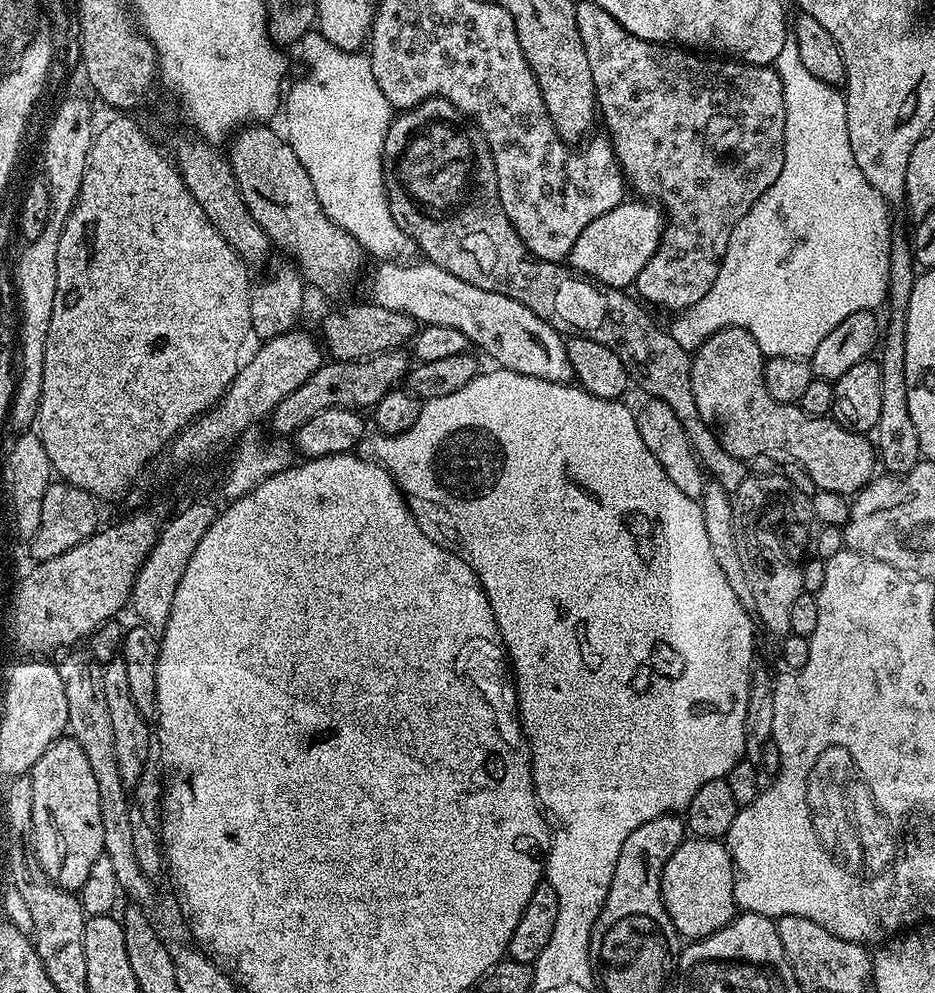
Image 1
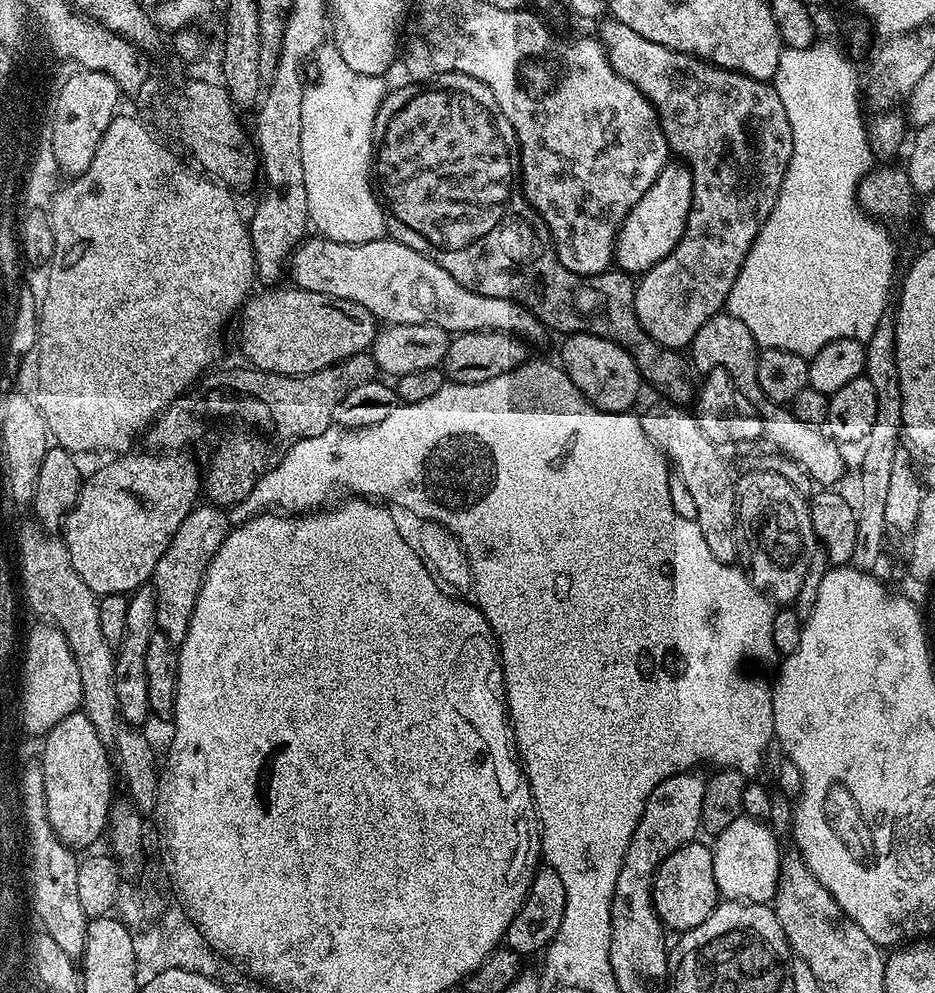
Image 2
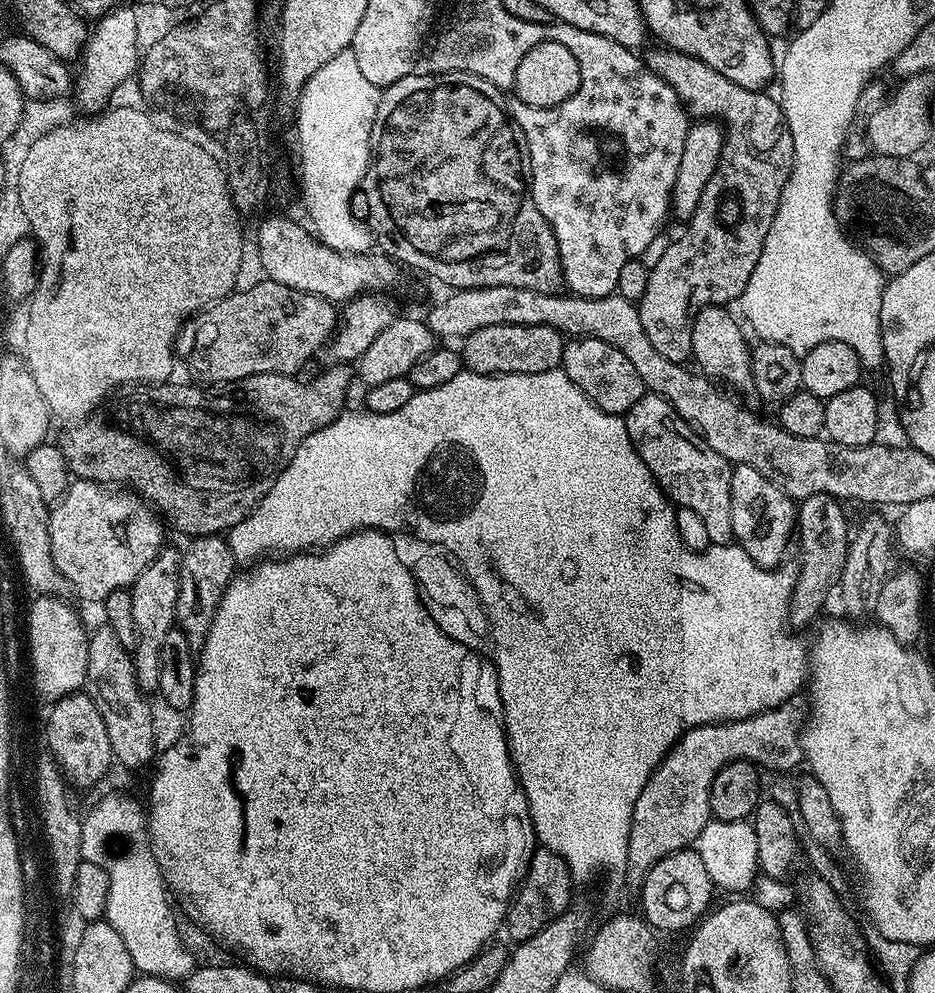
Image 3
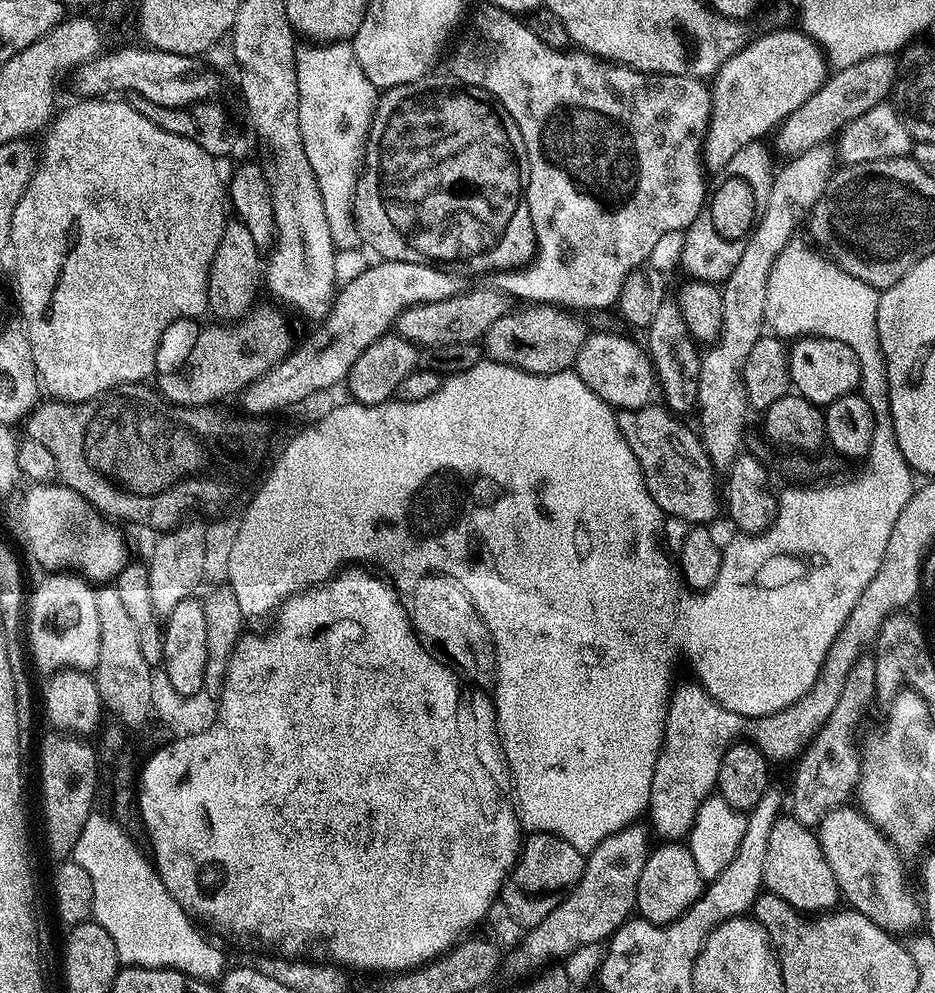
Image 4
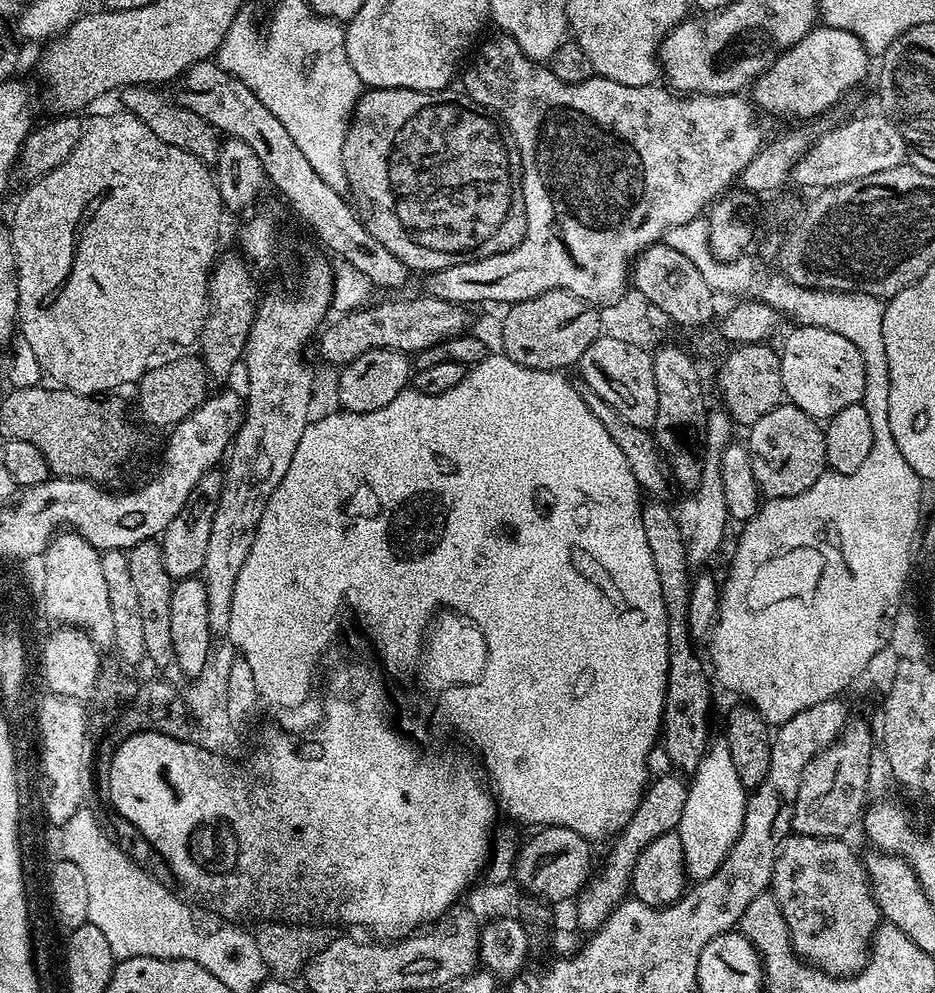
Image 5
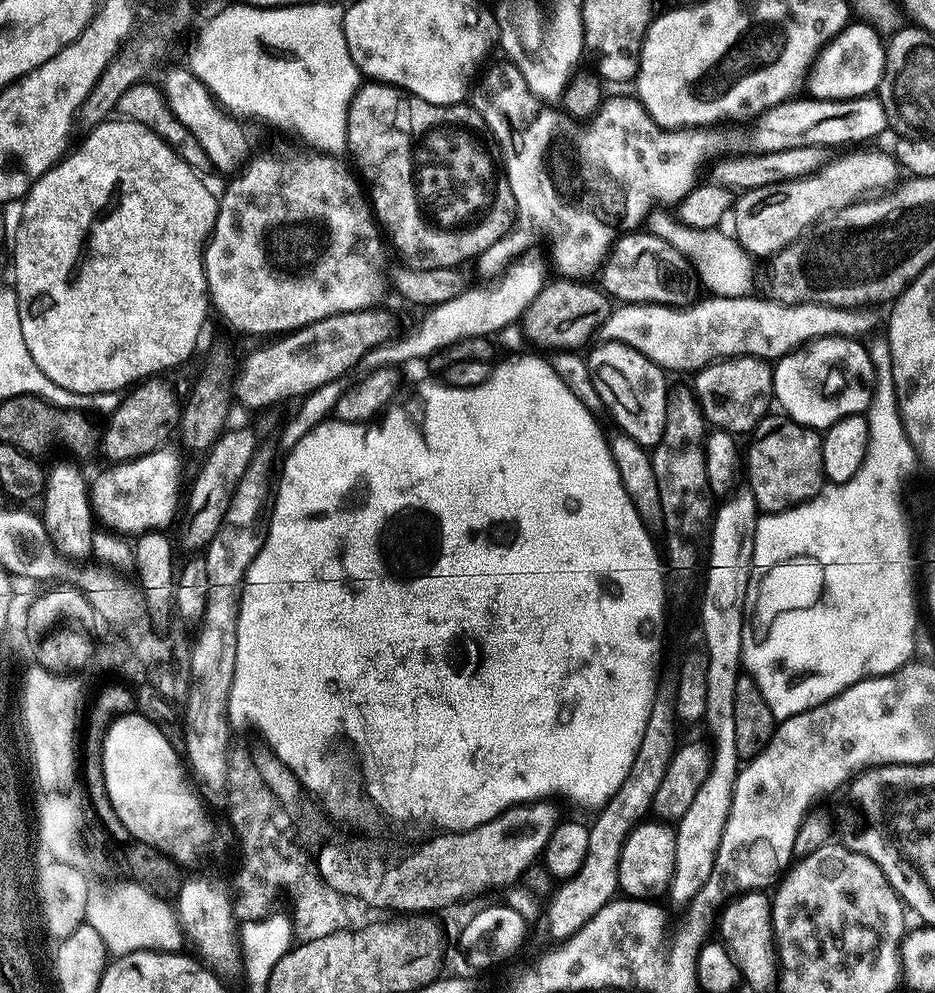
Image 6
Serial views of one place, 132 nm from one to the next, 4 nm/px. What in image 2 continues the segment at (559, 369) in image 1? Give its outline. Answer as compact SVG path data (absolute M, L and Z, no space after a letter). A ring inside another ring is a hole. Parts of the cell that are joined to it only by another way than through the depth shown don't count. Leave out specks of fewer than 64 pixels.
M323 238L305 239L290 257L291 283L297 288L305 288L311 292L330 294L334 298L353 300L360 303L377 321L389 324L427 324L429 321L450 334L462 332L511 332L521 338L536 336L542 332L541 325L535 315L506 298L490 298L477 292L466 290L442 266L438 266L430 258L418 254L418 250L410 250L410 246L402 246L402 242L391 238L381 238L362 242L361 244L343 244Z

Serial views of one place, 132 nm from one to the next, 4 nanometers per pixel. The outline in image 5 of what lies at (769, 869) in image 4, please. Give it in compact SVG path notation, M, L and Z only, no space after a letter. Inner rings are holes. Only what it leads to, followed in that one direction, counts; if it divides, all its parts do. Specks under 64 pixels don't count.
M788 835L776 856L770 885L772 897L782 910L782 918L786 918L786 926L790 930L797 956L805 964L810 964L831 976L854 976L864 969L872 936L882 923L863 863L858 856L856 860L855 854L844 843L843 839Z

